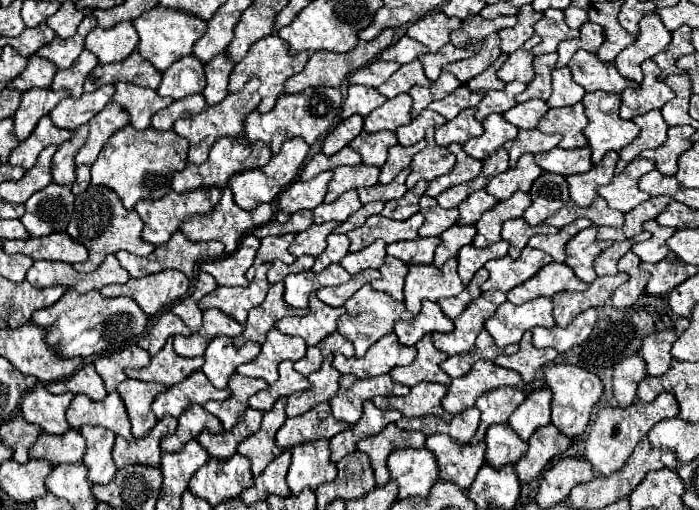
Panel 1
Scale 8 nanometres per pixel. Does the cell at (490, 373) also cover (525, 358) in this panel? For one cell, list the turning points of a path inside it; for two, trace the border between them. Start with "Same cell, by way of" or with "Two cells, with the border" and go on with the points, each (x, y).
Two cells, with the border (493, 361), (497, 366), (501, 366), (501, 368), (514, 370), (517, 374), (521, 375), (523, 382), (526, 383)

